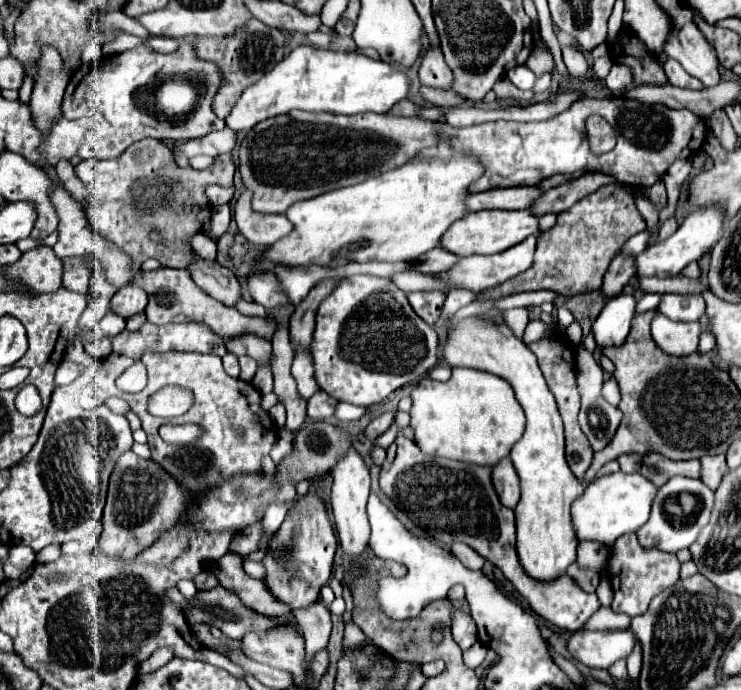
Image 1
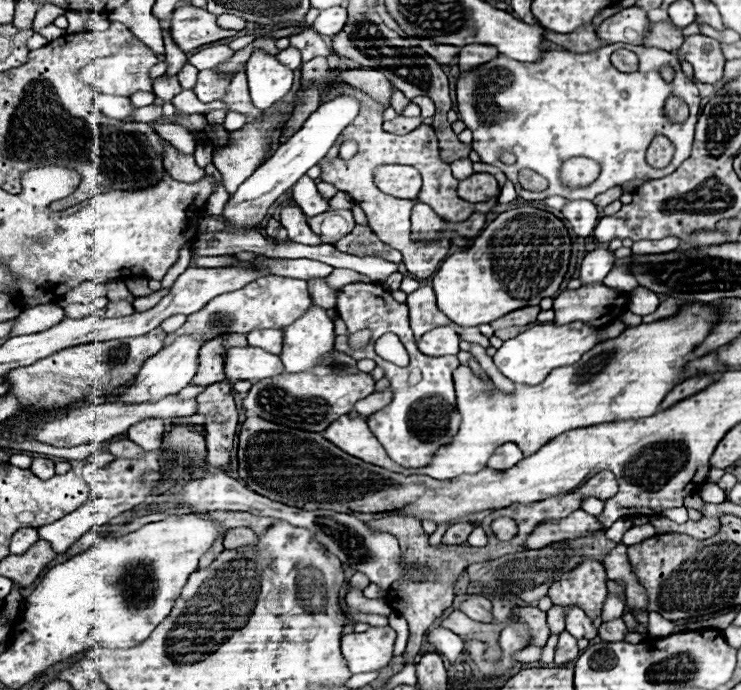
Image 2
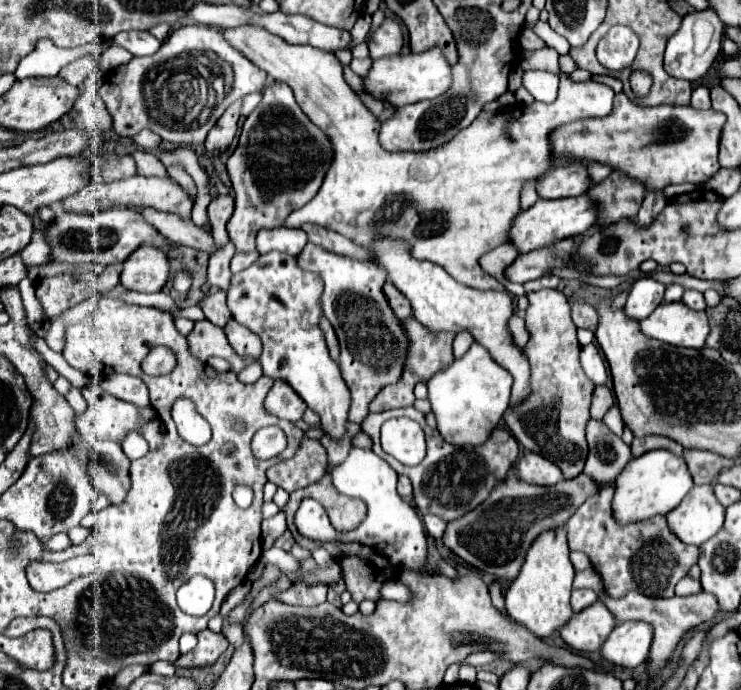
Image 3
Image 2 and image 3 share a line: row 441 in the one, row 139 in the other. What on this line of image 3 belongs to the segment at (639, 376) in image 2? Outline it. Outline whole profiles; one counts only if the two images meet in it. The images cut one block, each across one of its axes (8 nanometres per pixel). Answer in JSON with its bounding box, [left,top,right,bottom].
[224,26,614,290]

